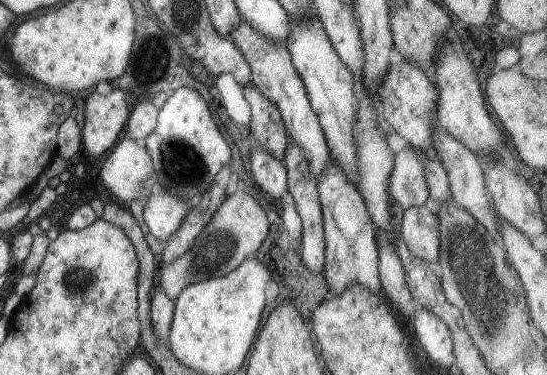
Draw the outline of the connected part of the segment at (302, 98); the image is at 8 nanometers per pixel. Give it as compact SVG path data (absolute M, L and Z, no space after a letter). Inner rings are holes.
M244 21L236 27L236 30L232 30L230 37L251 68L252 85L278 107L287 137L294 144L298 144L300 150L304 150L308 170L314 174L316 182L319 183L320 176L324 174L324 168L328 166L331 156L318 117L308 100L304 83L292 64L287 45L272 42L270 38L264 38L264 34L258 34L256 30L252 30L252 26L248 26Z

